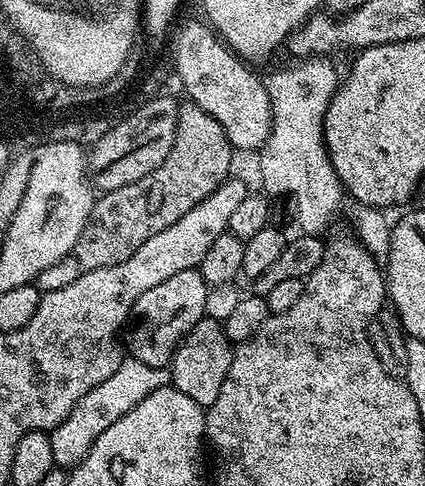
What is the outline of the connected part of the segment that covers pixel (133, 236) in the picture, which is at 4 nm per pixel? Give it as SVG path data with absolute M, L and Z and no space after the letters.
M190 102L180 103L175 122L175 141L161 166L145 178L129 186L121 186L112 192L103 192L91 207L91 218L87 221L74 253L58 264L41 270L37 278L40 293L52 292L73 283L81 273L98 268L108 268L125 262L153 234L161 234L177 218L185 218L193 206L197 206L217 186L228 179L233 149L223 128L201 106Z

